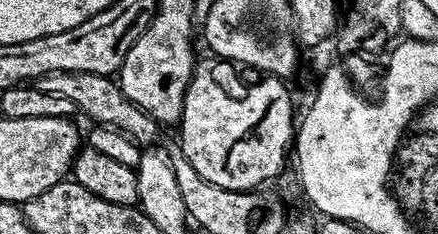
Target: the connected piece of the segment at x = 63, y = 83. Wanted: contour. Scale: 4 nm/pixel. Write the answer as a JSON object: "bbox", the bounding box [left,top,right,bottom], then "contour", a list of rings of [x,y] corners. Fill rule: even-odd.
{"bbox":[36,72,159,144],"contour":[[[56,72],[45,74],[37,79],[36,89],[48,96],[60,96],[72,100],[75,111],[80,115],[87,114],[91,123],[106,126],[109,130],[119,130],[139,144],[154,144],[158,138],[159,123],[149,114],[144,113],[139,106],[132,104],[128,96],[124,96],[122,87],[109,74],[93,74],[92,72]]]}

